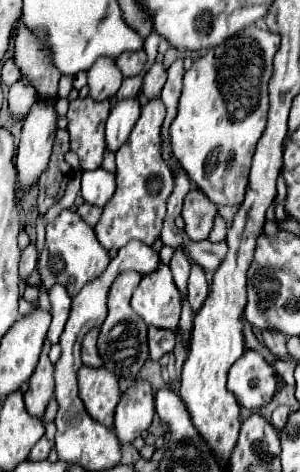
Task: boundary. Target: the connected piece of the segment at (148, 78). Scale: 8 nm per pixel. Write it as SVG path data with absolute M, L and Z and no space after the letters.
M157 61L157 63L151 67L151 71L145 75L145 79L143 79L143 95L145 95L147 99L159 97L163 85L165 85L165 81L167 81L167 71L165 71L163 65Z

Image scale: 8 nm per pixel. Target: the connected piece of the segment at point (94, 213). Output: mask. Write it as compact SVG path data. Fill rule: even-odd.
M83 203L83 205L77 207L77 215L79 215L87 225L95 227L97 219L101 217L101 209L97 209L97 207L89 207L89 203Z

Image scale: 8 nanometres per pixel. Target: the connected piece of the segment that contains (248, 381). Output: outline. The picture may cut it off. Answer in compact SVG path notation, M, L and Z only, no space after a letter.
M245 351L231 367L227 389L241 407L259 409L267 405L277 389L273 367L257 351Z

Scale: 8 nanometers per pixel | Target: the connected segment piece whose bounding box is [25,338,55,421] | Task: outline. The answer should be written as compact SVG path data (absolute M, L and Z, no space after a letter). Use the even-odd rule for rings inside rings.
M45 339L39 363L35 373L29 379L29 389L25 391L25 407L27 411L37 417L39 421L43 421L45 415L45 407L53 395L53 363L49 361L48 353L51 348L51 343Z

